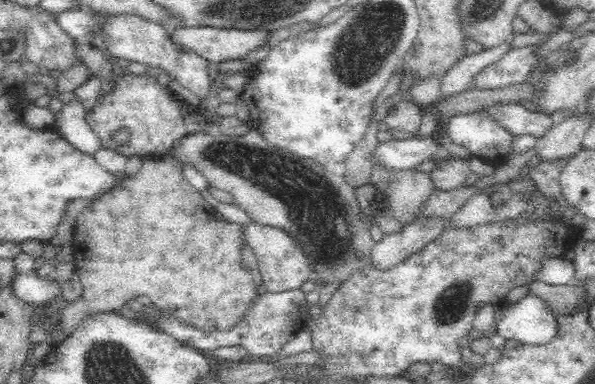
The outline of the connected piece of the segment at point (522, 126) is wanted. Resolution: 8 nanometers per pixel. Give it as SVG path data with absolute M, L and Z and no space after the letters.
M512 103L492 107L488 109L488 112L492 112L507 129L519 138L530 136L538 140L557 125L554 118L545 111Z

